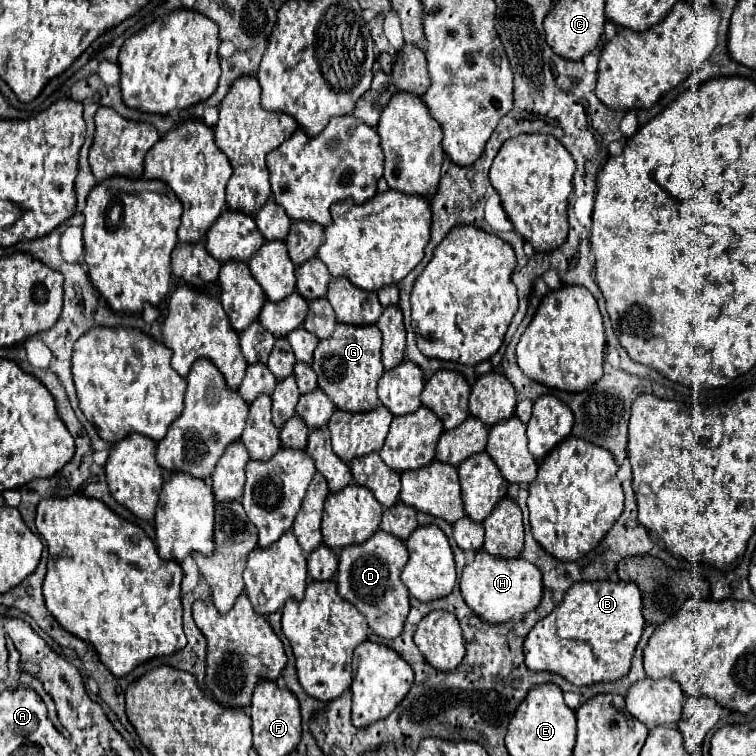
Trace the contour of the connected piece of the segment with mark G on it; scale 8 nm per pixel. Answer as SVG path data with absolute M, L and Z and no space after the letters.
M336 325L330 339L322 339L314 351L312 369L318 375L318 387L334 401L338 409L350 413L372 411L378 403L376 385L384 373L380 361L382 335L376 325Z

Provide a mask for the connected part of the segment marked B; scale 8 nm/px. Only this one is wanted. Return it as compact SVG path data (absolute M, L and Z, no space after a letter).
M580 581L572 585L562 603L528 633L524 641L524 663L530 671L550 671L578 687L616 681L630 671L642 631L642 595L634 583Z

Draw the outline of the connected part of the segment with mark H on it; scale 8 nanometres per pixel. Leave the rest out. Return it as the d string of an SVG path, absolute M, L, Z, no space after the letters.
M478 551L472 561L466 563L460 579L460 589L466 605L486 623L500 625L536 609L542 601L542 575L524 557L496 559L484 551Z

